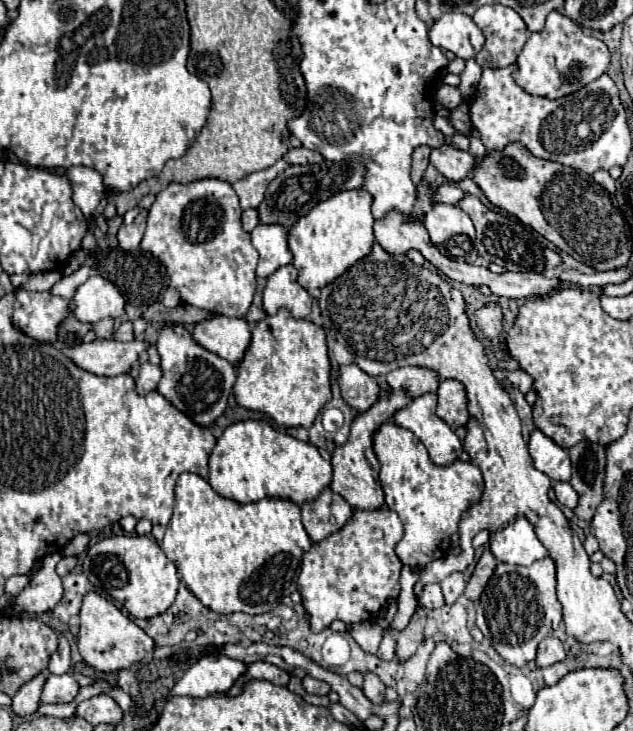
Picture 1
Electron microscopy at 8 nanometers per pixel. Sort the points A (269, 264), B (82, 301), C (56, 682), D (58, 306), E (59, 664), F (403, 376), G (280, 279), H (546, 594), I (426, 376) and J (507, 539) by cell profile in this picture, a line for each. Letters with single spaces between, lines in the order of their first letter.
A
B
C
D
E
F I
G
H
J

